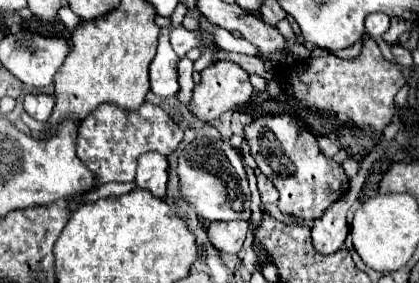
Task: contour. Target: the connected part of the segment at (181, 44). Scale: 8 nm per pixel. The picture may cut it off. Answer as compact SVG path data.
M182 26L174 28L170 32L170 44L174 48L174 52L184 58L184 54L190 50L190 48L196 48L200 44L212 44L212 38L202 32L202 30L196 30L196 32L188 32L188 30L182 30Z

